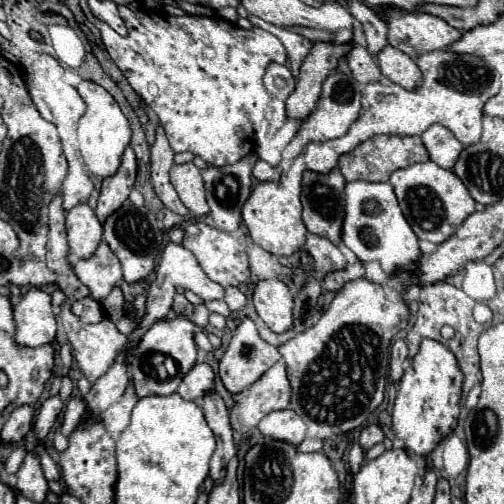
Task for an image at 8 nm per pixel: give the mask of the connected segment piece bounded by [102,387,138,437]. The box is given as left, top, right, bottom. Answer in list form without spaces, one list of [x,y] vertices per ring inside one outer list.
[[[128,387],[126,393],[124,393],[124,397],[122,397],[122,401],[116,403],[116,405],[112,405],[108,411],[104,411],[102,421],[106,425],[106,431],[112,433],[112,437],[120,435],[126,429],[126,425],[130,423],[132,407],[136,405],[136,401],[138,401],[138,397],[136,397],[134,389]]]

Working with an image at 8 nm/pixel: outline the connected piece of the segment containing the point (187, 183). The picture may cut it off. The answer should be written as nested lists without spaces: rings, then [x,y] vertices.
[[[194,163],[174,165],[170,169],[170,181],[172,181],[180,201],[186,205],[186,209],[190,209],[192,215],[202,217],[208,213],[204,181],[200,177],[200,169]]]

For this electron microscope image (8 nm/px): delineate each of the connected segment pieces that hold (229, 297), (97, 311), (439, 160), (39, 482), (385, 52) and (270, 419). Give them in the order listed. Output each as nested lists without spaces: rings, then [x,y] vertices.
[[[227,287],[225,291],[224,300],[231,312],[240,311],[246,305],[246,295],[240,293],[236,287]]]
[[[84,297],[80,301],[72,303],[72,311],[84,321],[84,323],[100,323],[104,319],[104,311],[100,301],[92,297]]]
[[[442,125],[428,127],[420,137],[430,153],[430,159],[444,169],[450,169],[458,153],[464,149],[464,145]]]
[[[26,453],[24,461],[20,465],[20,469],[16,473],[16,489],[30,501],[36,501],[36,503],[44,501],[49,487],[44,479],[40,461],[34,453]]]
[[[386,45],[380,51],[378,65],[380,65],[382,73],[392,83],[396,83],[396,85],[400,85],[404,89],[414,89],[422,79],[422,73],[420,73],[418,65],[414,63],[414,59],[410,59],[400,49],[394,49],[392,45]]]
[[[292,409],[268,413],[258,423],[258,429],[262,431],[262,435],[270,435],[274,439],[282,439],[292,445],[300,445],[306,437],[306,423]]]

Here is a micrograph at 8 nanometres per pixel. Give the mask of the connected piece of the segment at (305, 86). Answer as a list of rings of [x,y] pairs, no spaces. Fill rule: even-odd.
[[[314,43],[300,67],[296,89],[286,99],[288,117],[304,119],[316,107],[324,79],[338,67],[338,61],[348,55],[350,49],[350,43]]]

